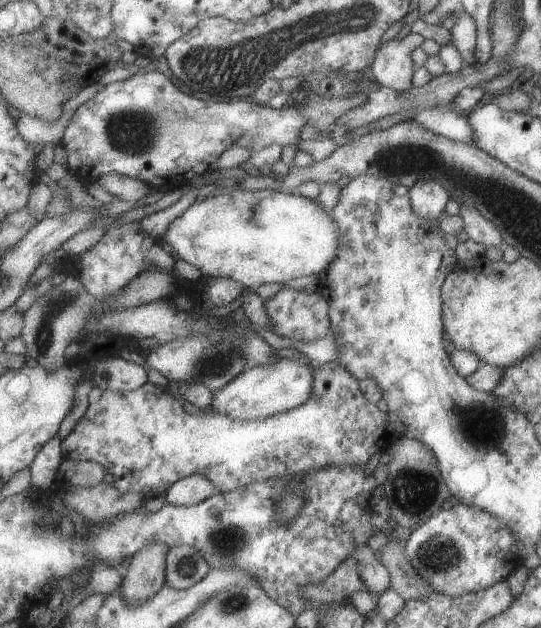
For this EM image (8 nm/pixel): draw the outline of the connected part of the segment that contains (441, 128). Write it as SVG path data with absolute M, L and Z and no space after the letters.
M446 106L418 110L419 113L408 121L418 121L439 135L477 146L473 124L468 116L458 114Z

